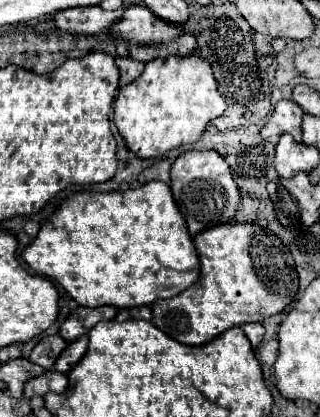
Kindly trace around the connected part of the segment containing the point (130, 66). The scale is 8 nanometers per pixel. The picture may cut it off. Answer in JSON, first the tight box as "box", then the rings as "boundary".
{"box":[115,57,145,85],"boundary":[[[115,57],[115,63],[117,63],[119,71],[121,71],[121,85],[131,83],[145,69],[145,63],[135,61],[133,57]]]}

